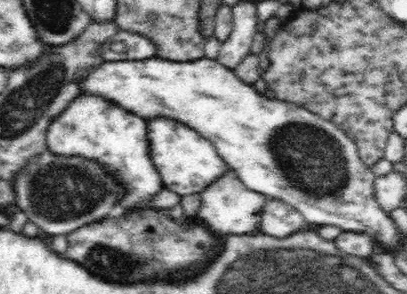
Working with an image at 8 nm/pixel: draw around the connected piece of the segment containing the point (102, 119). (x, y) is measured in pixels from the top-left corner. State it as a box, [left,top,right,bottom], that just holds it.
[46,92,165,211]

